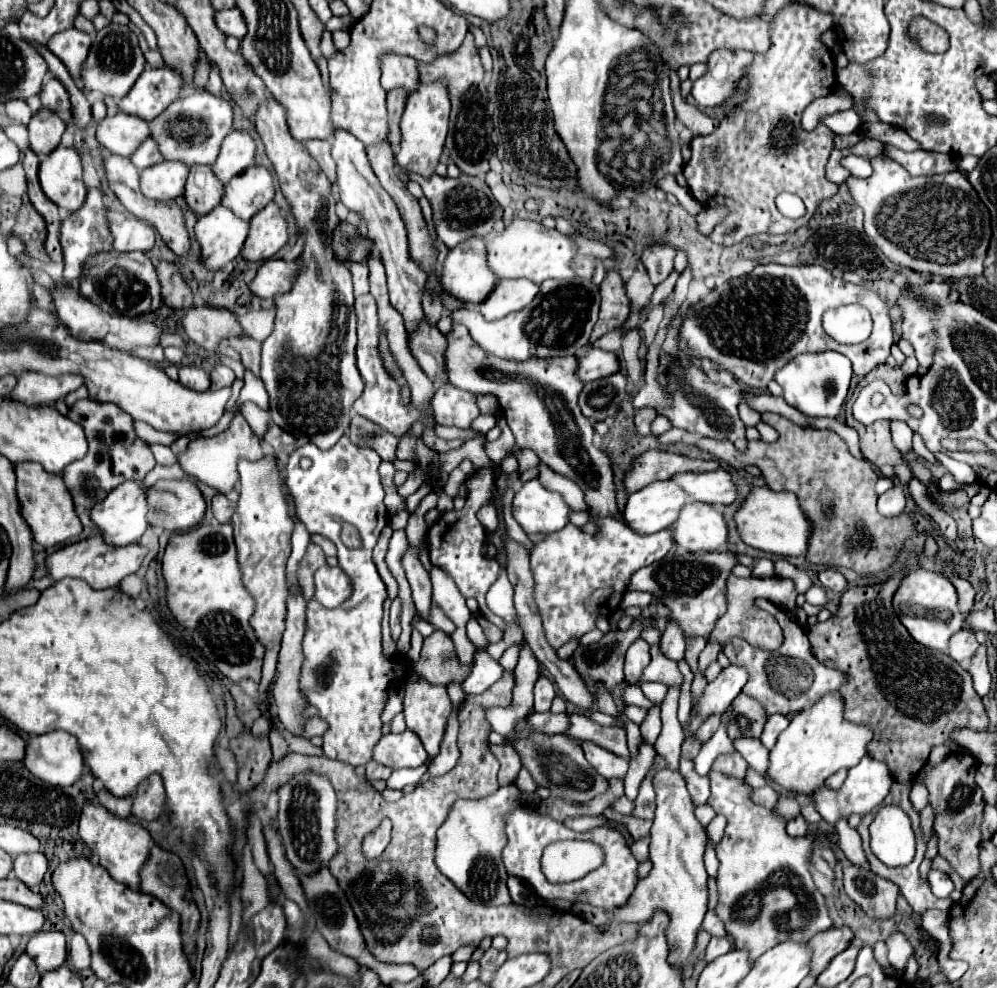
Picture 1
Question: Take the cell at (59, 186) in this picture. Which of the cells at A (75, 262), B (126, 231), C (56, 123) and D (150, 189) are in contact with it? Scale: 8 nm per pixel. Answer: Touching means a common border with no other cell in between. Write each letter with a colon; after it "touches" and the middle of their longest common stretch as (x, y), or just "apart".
A: touches (80, 206)
B: apart
C: touches (51, 151)
D: apart

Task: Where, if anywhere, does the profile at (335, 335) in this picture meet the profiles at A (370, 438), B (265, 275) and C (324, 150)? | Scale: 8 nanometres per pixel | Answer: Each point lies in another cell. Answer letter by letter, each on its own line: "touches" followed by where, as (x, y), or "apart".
A: touches (349, 423)
B: touches (294, 282)
C: touches (318, 164)

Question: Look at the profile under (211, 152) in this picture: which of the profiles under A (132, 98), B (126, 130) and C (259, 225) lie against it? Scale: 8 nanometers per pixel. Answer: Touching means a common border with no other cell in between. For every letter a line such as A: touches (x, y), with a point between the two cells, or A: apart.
A: touches (166, 108)
B: touches (150, 129)
C: apart

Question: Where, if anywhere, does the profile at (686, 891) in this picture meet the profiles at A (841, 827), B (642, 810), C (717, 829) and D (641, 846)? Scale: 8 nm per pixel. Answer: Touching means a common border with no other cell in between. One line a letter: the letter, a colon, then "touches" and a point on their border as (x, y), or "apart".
A: apart
B: touches (655, 795)
C: touches (706, 835)
D: touches (649, 847)

